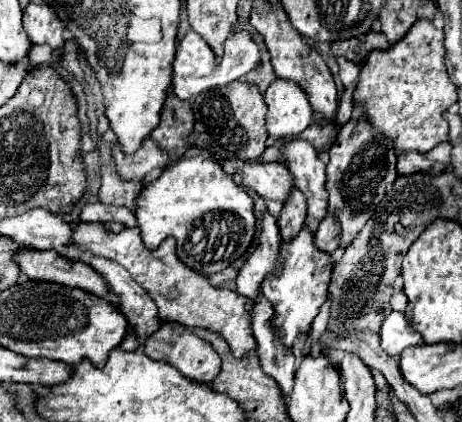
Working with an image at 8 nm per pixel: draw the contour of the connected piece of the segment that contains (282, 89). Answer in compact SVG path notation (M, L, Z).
M275 79L265 91L267 103L267 135L275 139L295 139L313 121L307 95L297 83Z

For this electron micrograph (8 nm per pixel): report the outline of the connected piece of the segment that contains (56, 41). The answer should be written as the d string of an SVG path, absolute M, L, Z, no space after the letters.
M29 3L23 11L23 29L35 45L49 45L51 49L63 45L63 25L47 5Z

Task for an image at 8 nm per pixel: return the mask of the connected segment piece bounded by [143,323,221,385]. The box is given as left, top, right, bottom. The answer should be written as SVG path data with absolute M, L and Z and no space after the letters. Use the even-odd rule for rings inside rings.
M165 323L165 325L161 325L159 331L155 331L155 335L147 337L147 341L143 345L143 353L149 355L155 361L165 361L165 363L173 365L187 379L197 381L197 383L205 383L205 385L209 385L215 379L215 375L219 373L219 367L221 367L221 359L215 353L215 349L207 341L203 341L197 335L189 333L179 323L173 323L173 325Z

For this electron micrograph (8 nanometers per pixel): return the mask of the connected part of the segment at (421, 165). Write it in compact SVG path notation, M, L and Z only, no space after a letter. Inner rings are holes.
M405 151L399 157L397 163L397 171L399 175L409 175L409 173L417 173L417 171L427 171L433 165L433 161L429 161L425 155L419 155L415 151Z

